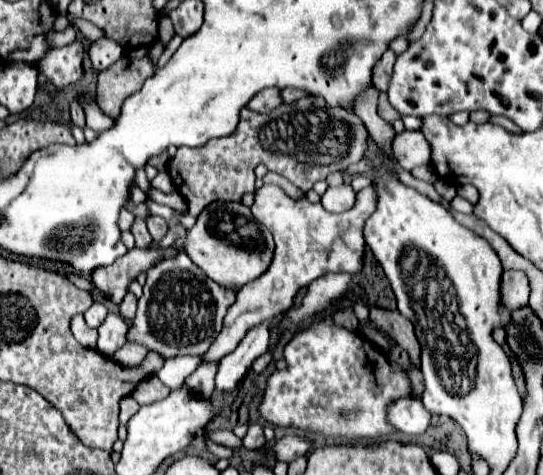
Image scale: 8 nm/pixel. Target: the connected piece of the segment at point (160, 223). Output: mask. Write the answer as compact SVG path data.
M149 216L147 218L147 228L149 228L149 234L155 242L159 242L165 232L167 232L167 222L161 218L161 216Z

